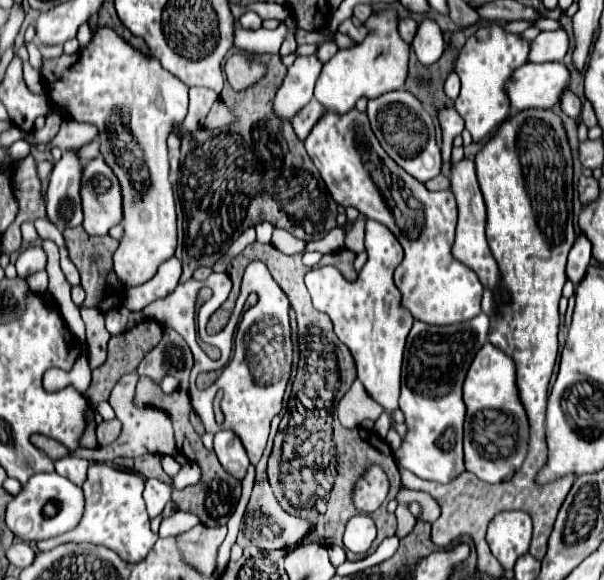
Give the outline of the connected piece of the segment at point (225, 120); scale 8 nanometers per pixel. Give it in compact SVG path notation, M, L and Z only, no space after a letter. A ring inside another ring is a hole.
M221 98L215 100L215 104L211 106L211 112L205 120L205 130L215 130L215 128L223 128L223 126L229 126L237 120L237 116L225 106L225 102Z

